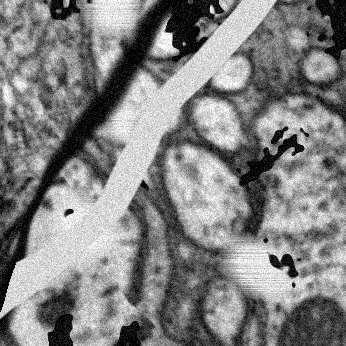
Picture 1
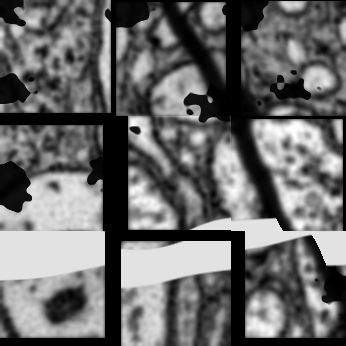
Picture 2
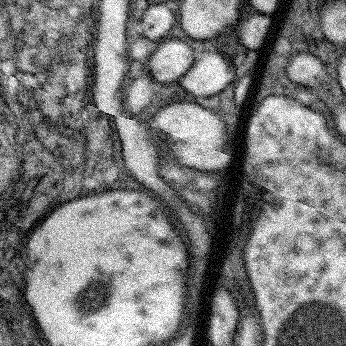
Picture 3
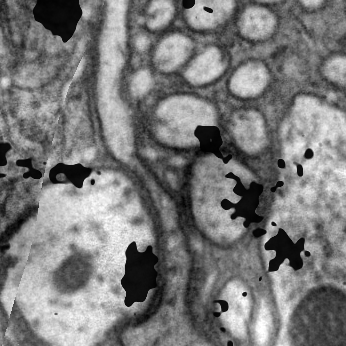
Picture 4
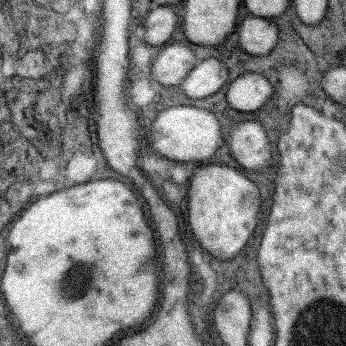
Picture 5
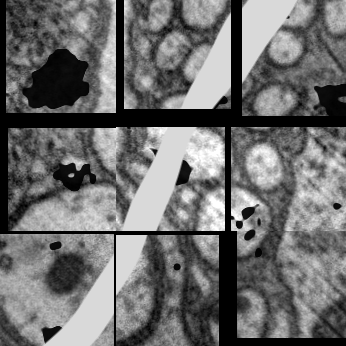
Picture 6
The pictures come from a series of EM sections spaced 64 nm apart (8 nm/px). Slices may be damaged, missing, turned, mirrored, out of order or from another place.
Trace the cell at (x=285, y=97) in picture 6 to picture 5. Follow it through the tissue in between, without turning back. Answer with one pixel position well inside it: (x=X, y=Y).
(x=249, y=93)

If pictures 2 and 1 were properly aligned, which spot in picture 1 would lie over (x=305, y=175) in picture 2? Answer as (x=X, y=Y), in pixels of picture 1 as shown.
(x=329, y=168)

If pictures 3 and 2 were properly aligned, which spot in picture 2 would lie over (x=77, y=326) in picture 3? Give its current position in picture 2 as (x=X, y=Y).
(x=51, y=328)

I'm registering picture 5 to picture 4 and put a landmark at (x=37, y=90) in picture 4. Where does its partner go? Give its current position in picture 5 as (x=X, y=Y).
(x=39, y=78)

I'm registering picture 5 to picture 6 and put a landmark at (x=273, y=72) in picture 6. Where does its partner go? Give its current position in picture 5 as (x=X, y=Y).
(x=247, y=62)

